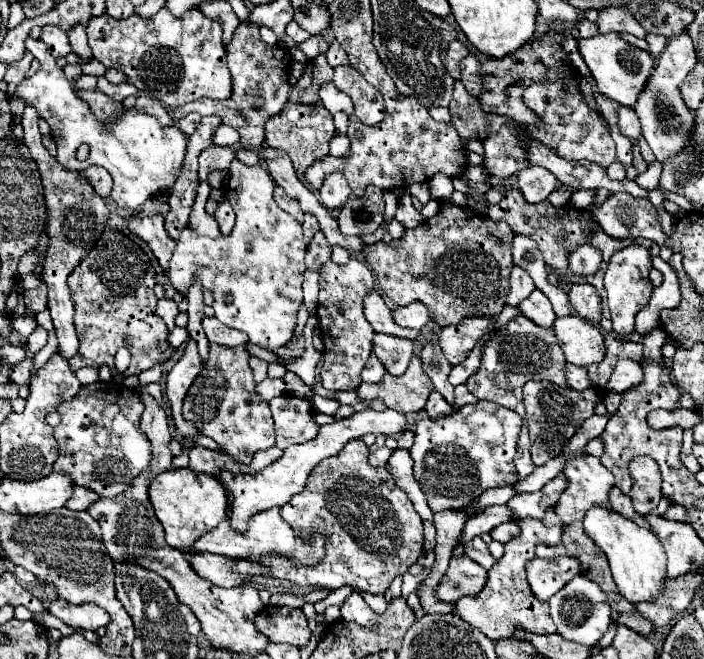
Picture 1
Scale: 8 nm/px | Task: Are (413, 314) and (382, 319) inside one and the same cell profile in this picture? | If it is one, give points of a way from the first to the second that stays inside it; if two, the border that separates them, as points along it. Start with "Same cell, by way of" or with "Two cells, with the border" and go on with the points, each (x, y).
Two cells, with the border (392, 311), (392, 317), (394, 318), (396, 325), (399, 325), (403, 328), (416, 330), (419, 332)

